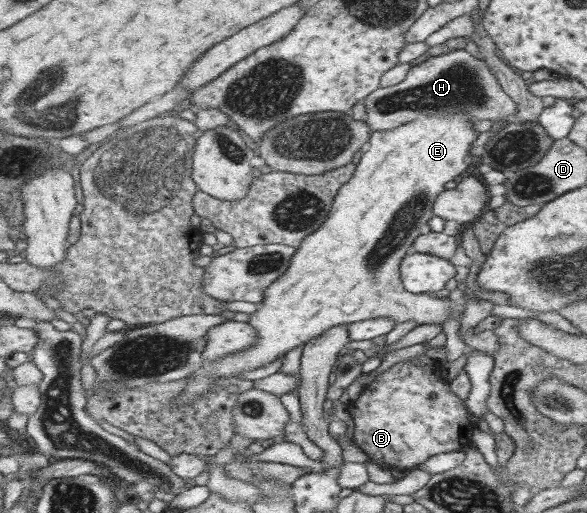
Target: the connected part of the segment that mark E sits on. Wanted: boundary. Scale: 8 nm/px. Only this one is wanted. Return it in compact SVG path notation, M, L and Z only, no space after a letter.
M457 113L457 115L447 115L447 117L441 116L424 116L414 122L409 123L409 125L400 126L395 128L393 131L385 130L375 130L371 133L371 140L366 147L365 153L358 164L358 169L356 170L355 177L349 184L343 186L343 189L340 191L340 194L336 198L335 208L332 210L330 217L326 220L326 224L322 226L321 229L317 230L311 234L310 237L305 238L304 243L301 245L301 248L298 248L297 254L294 256L294 261L291 263L290 269L273 285L270 286L269 292L266 294L266 300L261 302L259 305L259 310L255 311L251 315L250 324L255 326L258 332L259 342L256 345L253 345L247 350L226 356L223 360L217 359L216 361L207 361L205 362L205 368L201 371L197 371L190 376L192 380L187 386L186 389L176 398L178 404L182 406L190 406L194 404L204 394L210 394L210 390L218 384L220 378L233 378L242 374L242 372L247 372L248 370L257 370L262 366L270 365L272 362L275 362L278 358L283 357L289 352L293 352L295 348L299 346L305 346L309 342L314 341L317 337L322 337L323 334L327 333L329 330L335 329L337 326L342 325L351 325L355 322L367 321L370 319L391 318L397 323L403 324L404 322L416 321L417 325L443 325L447 322L452 316L456 317L457 320L462 322L461 317L464 315L466 308L468 307L464 300L453 301L451 298L447 297L446 299L441 299L435 294L417 294L407 290L404 280L402 279L402 262L405 260L405 257L409 252L409 248L414 246L416 240L421 237L421 228L430 224L431 220L436 217L435 214L435 205L438 201L438 198L441 197L445 191L445 186L449 182L454 181L455 178L466 177L467 170L469 170L470 158L473 155L471 148L473 148L473 142L479 138L479 133L475 131L474 121L479 121L473 119L471 113Z

